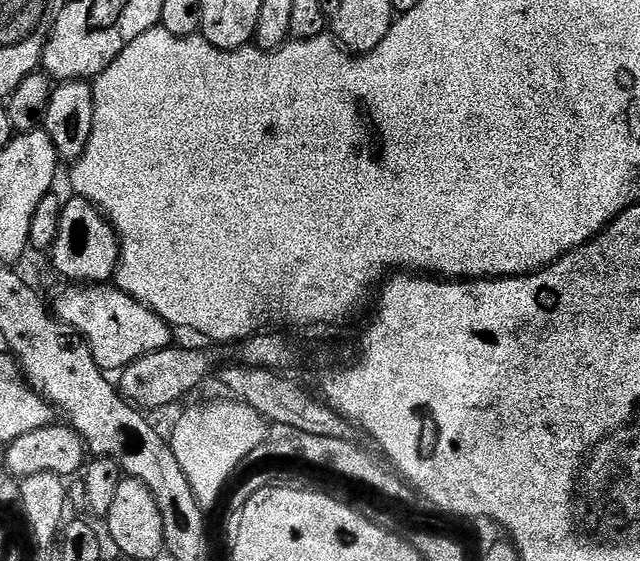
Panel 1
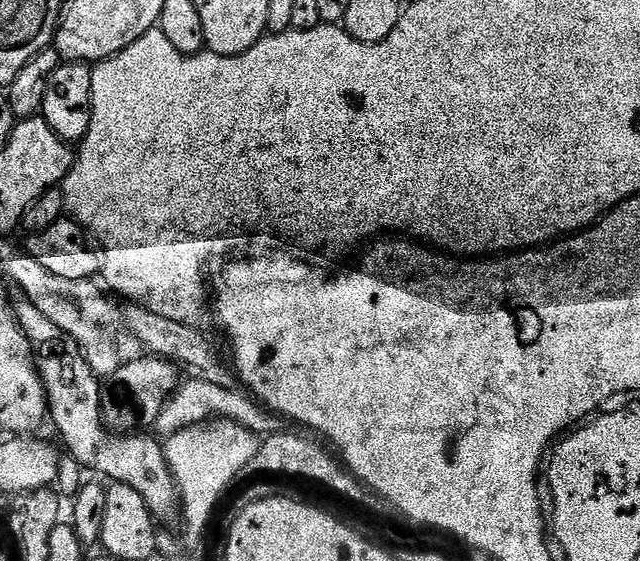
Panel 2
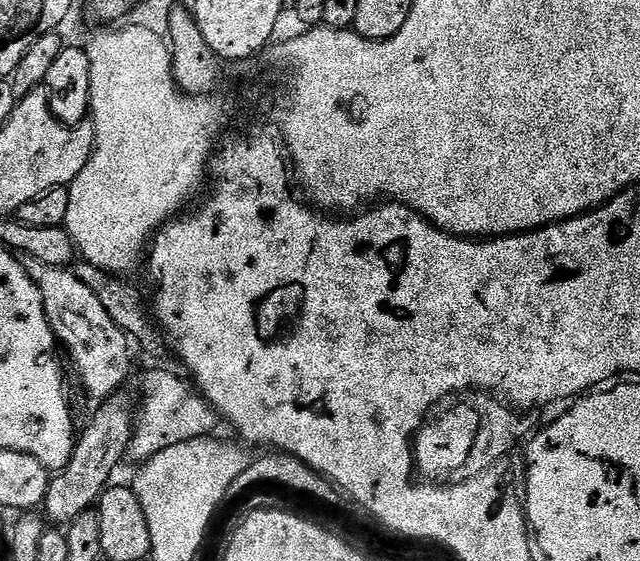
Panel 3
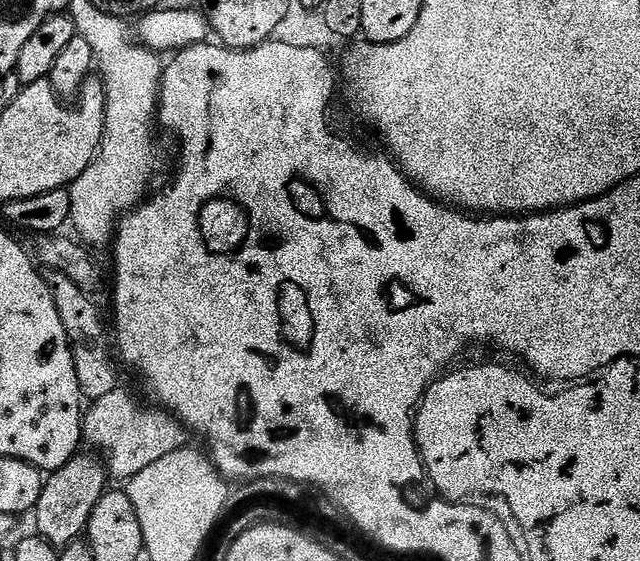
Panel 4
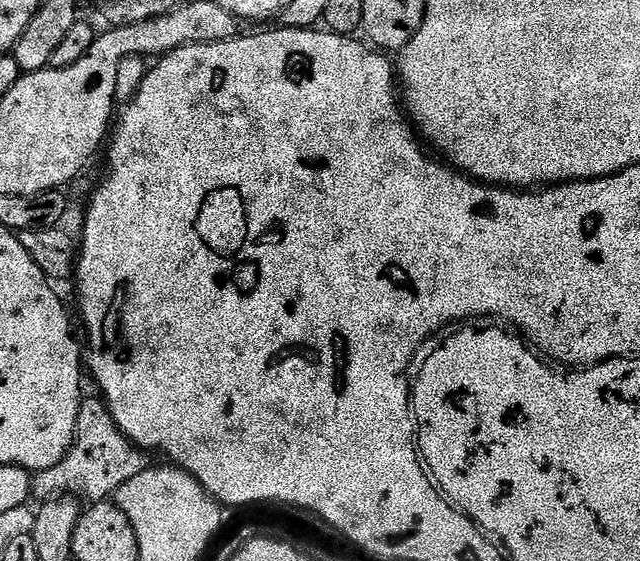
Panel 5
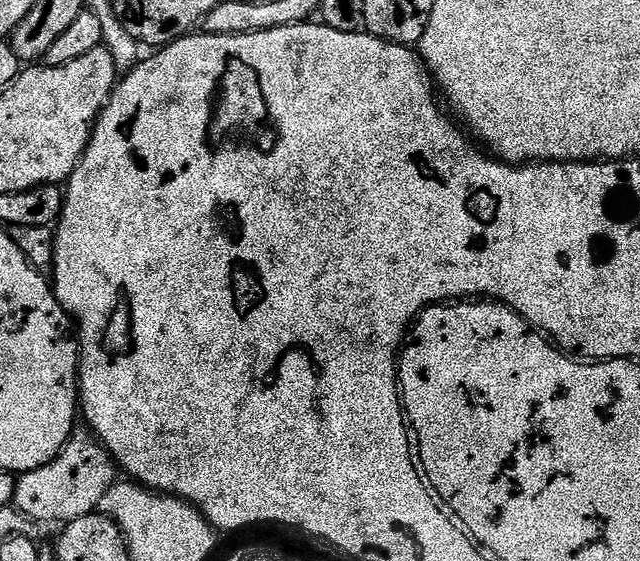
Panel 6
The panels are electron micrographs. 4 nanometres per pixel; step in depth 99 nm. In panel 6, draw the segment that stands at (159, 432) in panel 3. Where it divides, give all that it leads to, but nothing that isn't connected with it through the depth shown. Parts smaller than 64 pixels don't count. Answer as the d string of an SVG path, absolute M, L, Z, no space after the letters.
M78 426L73 429L67 446L55 460L17 477L13 505L23 517L33 523L65 524L95 513L103 495L115 484L117 478L115 460L92 435L90 428Z

